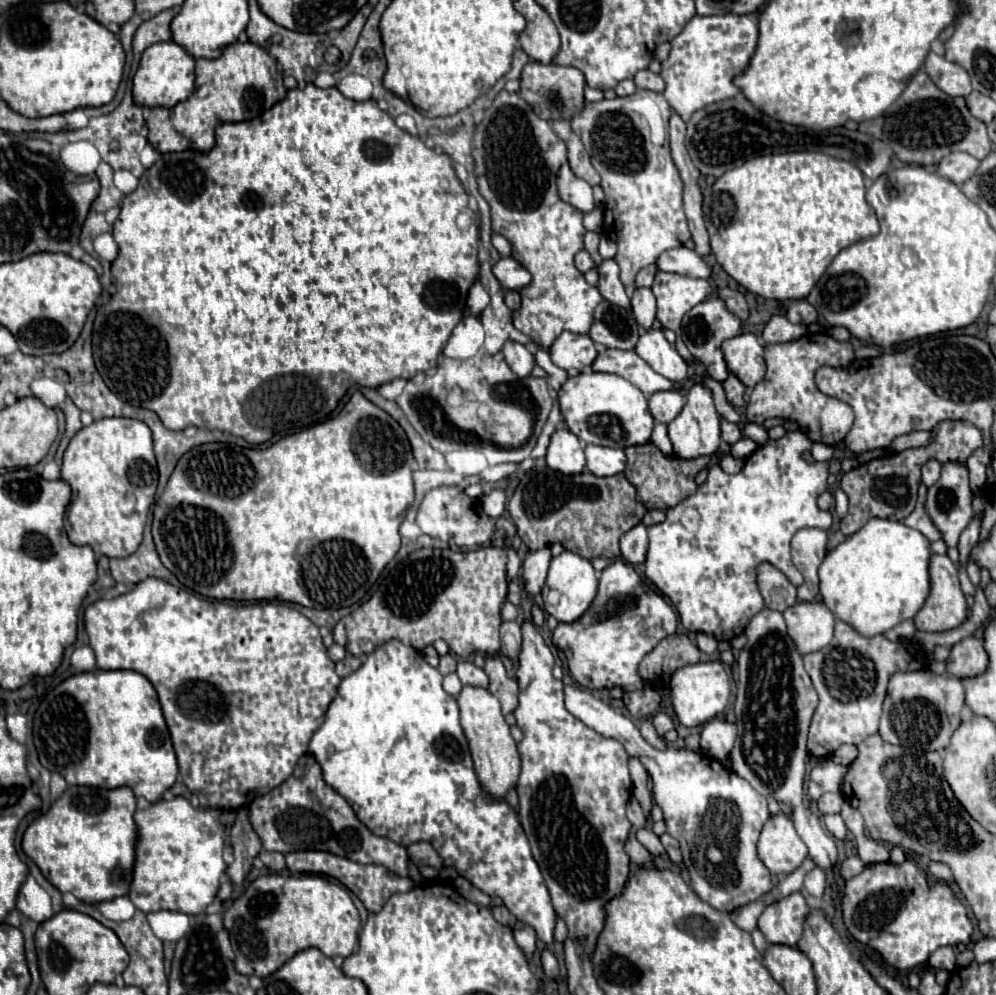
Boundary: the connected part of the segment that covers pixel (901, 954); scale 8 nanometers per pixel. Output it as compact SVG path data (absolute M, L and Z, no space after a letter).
M904 861L902 865L894 863L874 863L864 867L864 871L852 879L846 881L842 889L840 899L840 911L846 925L846 931L860 943L868 945L870 949L878 951L884 963L896 967L896 969L912 969L928 961L930 953L944 945L956 945L956 943L968 943L972 935L972 923L966 915L966 907L952 897L948 885L942 885L942 895L934 895L930 885L926 883L926 873L912 865L910 861Z

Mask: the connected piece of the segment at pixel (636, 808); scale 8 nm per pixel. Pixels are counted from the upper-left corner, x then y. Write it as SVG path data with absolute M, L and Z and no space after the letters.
M632 797L632 799L628 801L628 819L630 819L630 823L632 823L634 831L646 825L646 817L644 817L644 813L642 813L640 803L636 801L636 797Z

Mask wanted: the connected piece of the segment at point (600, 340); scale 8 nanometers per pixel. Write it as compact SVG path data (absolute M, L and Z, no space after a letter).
M602 301L594 311L594 323L588 335L596 345L626 351L636 347L638 325L630 309L612 305L610 301Z

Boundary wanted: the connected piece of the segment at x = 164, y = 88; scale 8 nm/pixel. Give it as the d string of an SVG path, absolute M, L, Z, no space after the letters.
M174 41L150 45L140 59L138 71L132 81L132 97L142 107L174 107L194 91L194 57L190 57Z

